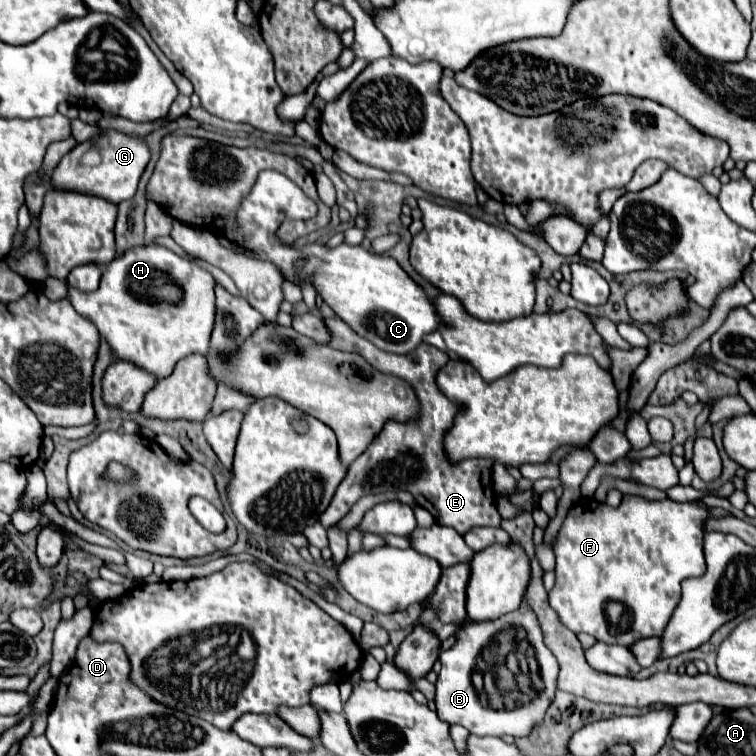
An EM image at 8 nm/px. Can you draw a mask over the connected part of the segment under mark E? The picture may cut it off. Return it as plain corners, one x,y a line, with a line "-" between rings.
338,317
326,319
326,325
334,333
330,347
350,353
360,353
378,371
406,379
414,387
422,405
420,405
420,421
412,421
412,423
388,421
382,433
368,447
368,451
350,465
348,475
340,483
330,507
320,515
322,527
328,529
336,525
362,495
380,493
380,491
398,491
398,489
410,491
416,497
418,505
434,515
434,521
438,525
454,527
460,535
480,525
500,527
502,517
496,509
496,493
492,485
494,461
472,457
460,463
452,463
444,451
444,435
454,425
454,417
460,411
460,407
454,405
436,385
436,375
448,363
448,355
426,343
418,345
416,351
406,355
384,353
382,349
376,349
372,343
356,335

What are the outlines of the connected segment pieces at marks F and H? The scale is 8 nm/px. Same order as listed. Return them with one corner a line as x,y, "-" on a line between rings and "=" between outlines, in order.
624,495
618,507
580,499
570,509
556,535
556,585
550,591
550,607
558,613
564,627
578,633
590,633
598,641
632,645
638,639
658,637
680,601
680,583
688,577
704,575
704,521
708,509
704,501
674,503
668,499
646,501
=
152,243
114,259
106,267
96,291
84,293
68,285
66,299
80,315
96,323
100,337
110,343
114,357
130,361
162,379
186,355
208,353
216,317
214,287
216,279
208,271

